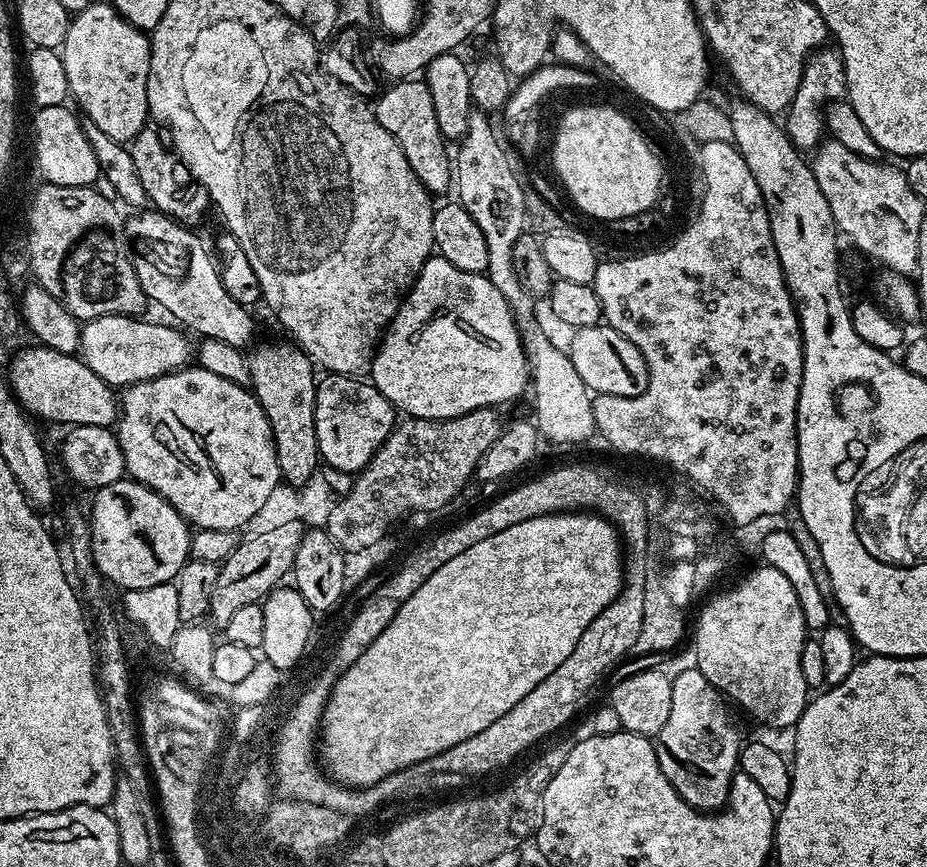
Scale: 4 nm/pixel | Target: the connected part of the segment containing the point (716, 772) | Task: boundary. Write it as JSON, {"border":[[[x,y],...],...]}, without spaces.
{"border":[[[689,666],[675,673],[672,685],[674,706],[670,706],[670,718],[666,718],[666,726],[662,726],[654,740],[662,774],[666,774],[676,793],[690,807],[702,812],[717,811],[728,802],[732,777],[738,771],[742,747],[740,728],[728,713],[725,697],[699,668]]]}

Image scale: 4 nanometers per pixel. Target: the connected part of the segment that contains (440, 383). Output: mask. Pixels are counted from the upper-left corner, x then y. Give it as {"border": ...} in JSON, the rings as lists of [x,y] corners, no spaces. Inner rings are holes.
{"border":[[[433,254],[422,266],[415,287],[404,297],[396,317],[379,341],[372,357],[370,380],[405,417],[445,420],[518,399],[524,388],[526,392],[529,387],[530,369],[516,317],[498,286],[491,284],[487,275],[458,270],[458,266],[450,266],[446,258]]]}

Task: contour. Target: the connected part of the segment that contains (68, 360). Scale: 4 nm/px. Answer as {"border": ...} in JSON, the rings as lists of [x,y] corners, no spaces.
{"border":[[[35,347],[22,349],[13,358],[12,369],[6,373],[12,395],[19,400],[25,412],[37,421],[49,420],[52,424],[67,426],[89,424],[106,428],[117,423],[118,396],[111,384],[98,378],[98,374],[94,374],[79,355],[67,356],[58,350]]]}

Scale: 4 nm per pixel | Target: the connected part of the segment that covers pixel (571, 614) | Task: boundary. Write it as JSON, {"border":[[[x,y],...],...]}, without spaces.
{"border":[[[591,510],[578,512],[551,512],[545,516],[535,516],[526,522],[518,522],[518,526],[506,526],[506,530],[498,530],[498,534],[490,534],[490,538],[482,538],[470,546],[470,550],[462,550],[462,554],[454,554],[450,562],[442,562],[410,598],[398,604],[394,618],[378,638],[370,644],[349,669],[341,673],[329,694],[328,704],[325,706],[323,720],[318,731],[318,752],[324,755],[323,767],[327,775],[336,784],[347,786],[349,789],[368,788],[374,783],[382,782],[387,776],[392,776],[416,763],[426,762],[436,755],[442,754],[451,747],[458,746],[467,739],[481,734],[488,726],[498,721],[498,718],[514,709],[522,698],[538,687],[570,654],[574,654],[574,646],[586,634],[586,626],[602,614],[612,602],[618,599],[624,588],[625,549],[622,547],[622,537],[612,521]]]}

